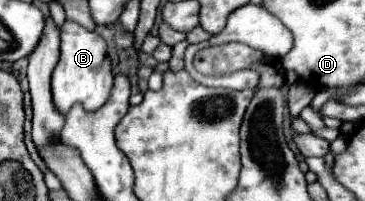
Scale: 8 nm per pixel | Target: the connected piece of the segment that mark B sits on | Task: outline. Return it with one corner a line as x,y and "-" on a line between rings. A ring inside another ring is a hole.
65,21
61,27
61,59
51,77
53,101
61,113
67,113
77,101
87,109
99,109
111,93
113,87
113,73
111,63
107,59
107,43
95,31
87,31
85,27
77,25
75,21

